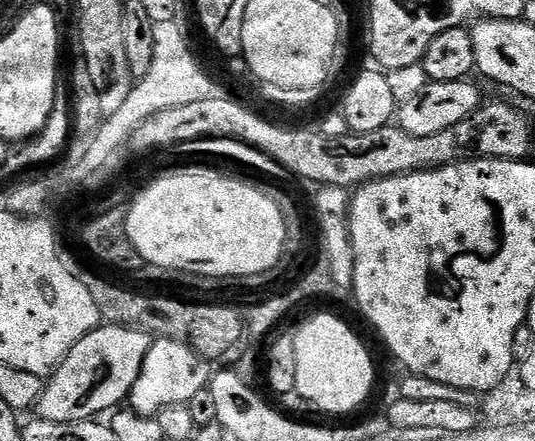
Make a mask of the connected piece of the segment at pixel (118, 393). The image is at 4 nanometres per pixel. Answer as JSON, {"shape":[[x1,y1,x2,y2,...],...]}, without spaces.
{"shape":[[101,324,100,328,90,331,82,340,73,347,70,355,59,365,47,378,44,393,40,400,36,402,34,409,41,421,57,421,66,423,67,421,91,421,99,418,100,413,107,414,115,410,121,404,120,400,129,396,132,383,140,376,140,368,146,359,148,349,152,346,153,338,142,329,127,329,125,325]]}

